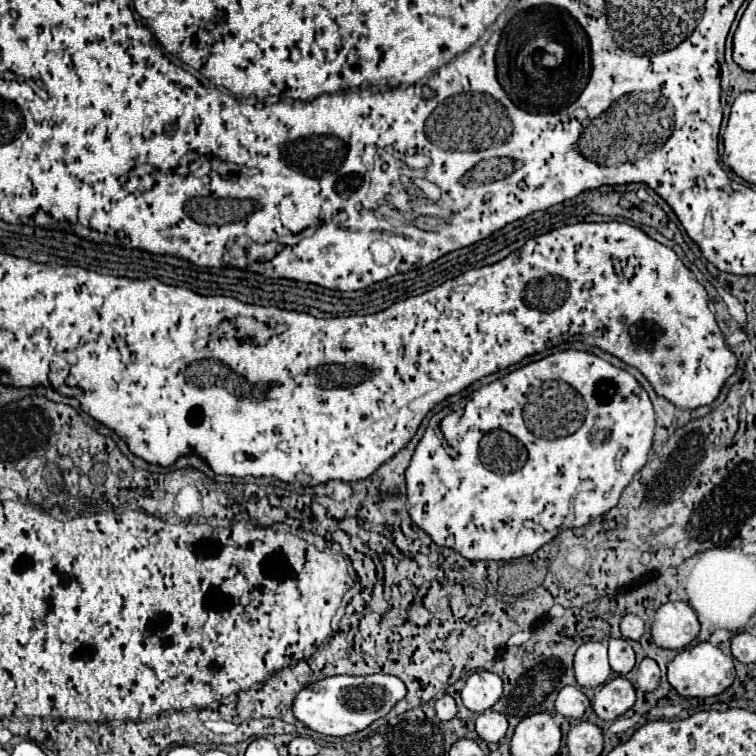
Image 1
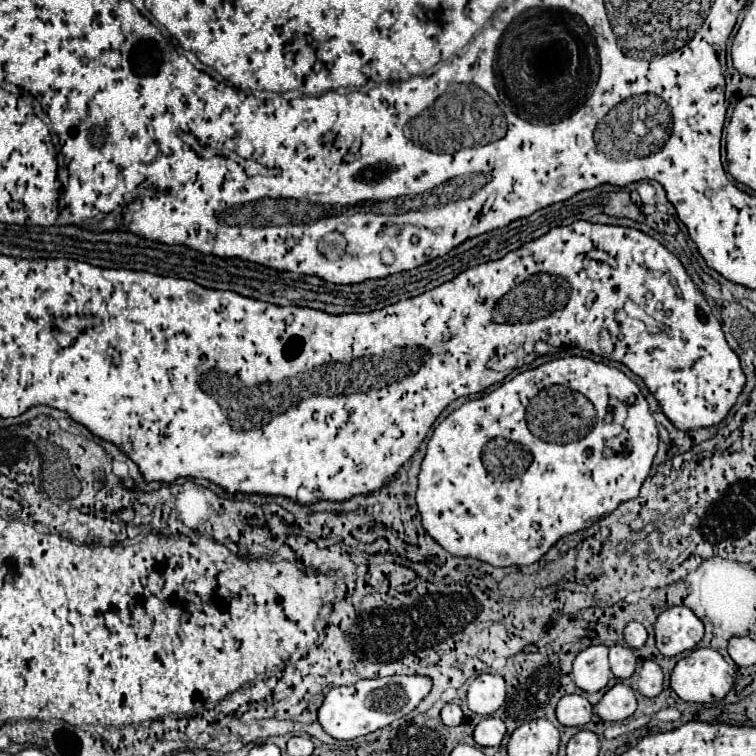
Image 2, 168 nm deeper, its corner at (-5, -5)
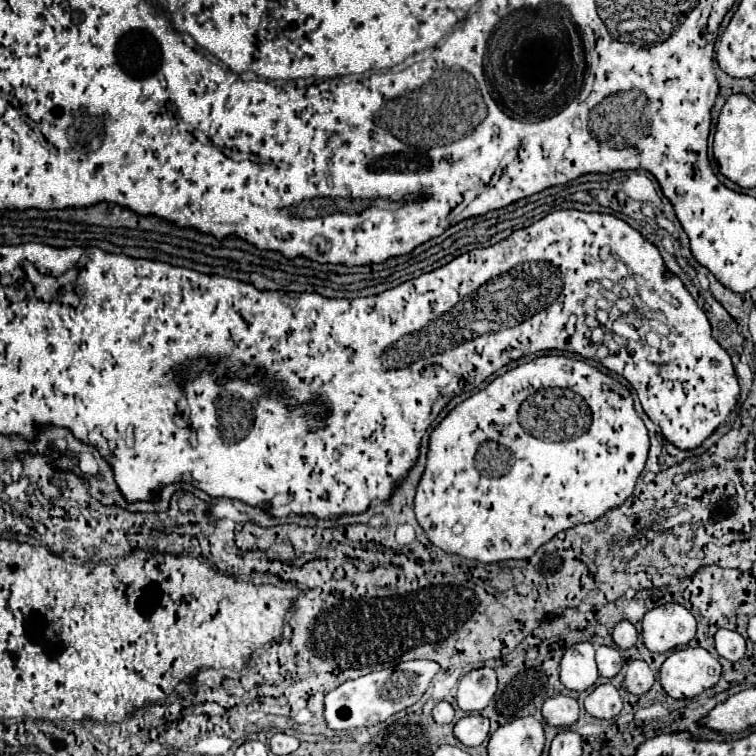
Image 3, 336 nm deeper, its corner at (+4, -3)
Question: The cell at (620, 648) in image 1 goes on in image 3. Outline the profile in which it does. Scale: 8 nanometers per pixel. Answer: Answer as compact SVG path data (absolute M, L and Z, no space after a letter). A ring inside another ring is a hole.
M599 647L597 649L597 667L601 677L615 677L623 667L623 655L617 647Z

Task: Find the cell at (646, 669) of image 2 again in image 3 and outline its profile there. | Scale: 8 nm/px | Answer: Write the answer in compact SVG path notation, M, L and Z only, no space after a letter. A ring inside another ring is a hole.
M631 661L625 671L623 687L633 695L643 695L653 687L655 675L645 661Z

